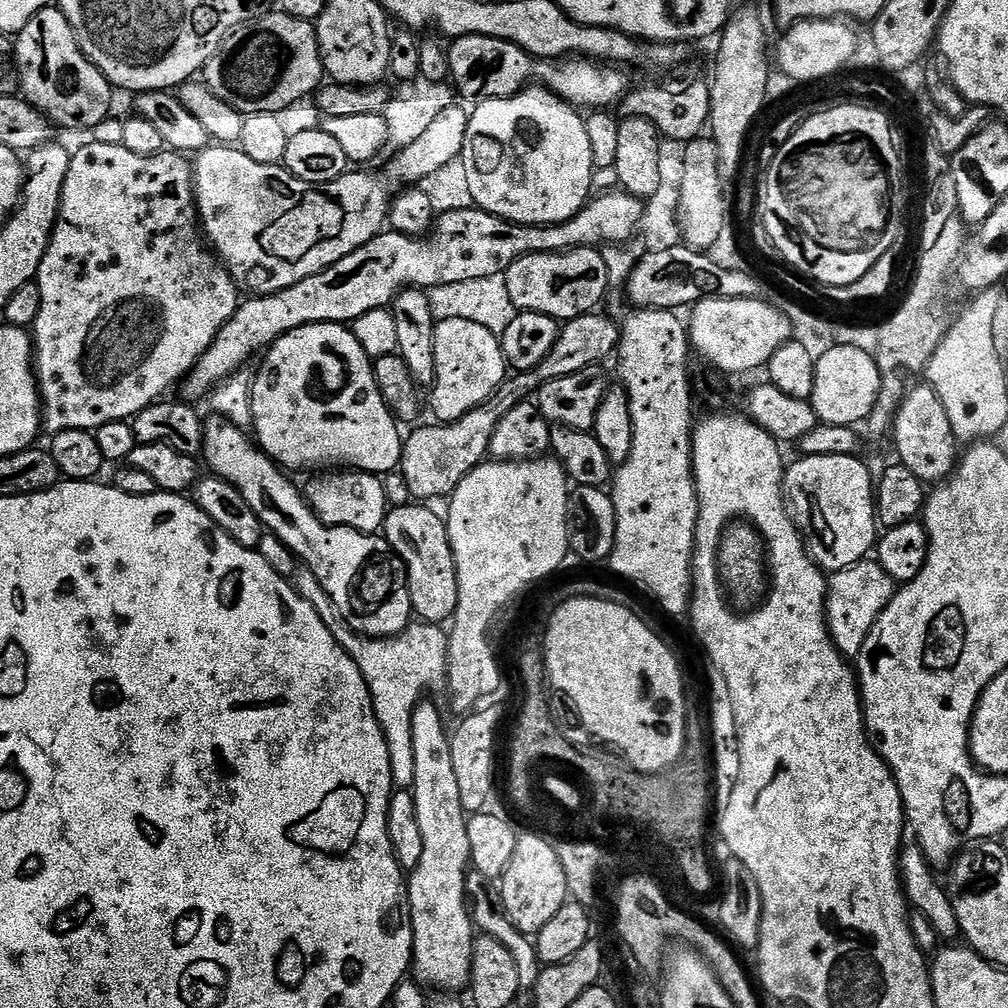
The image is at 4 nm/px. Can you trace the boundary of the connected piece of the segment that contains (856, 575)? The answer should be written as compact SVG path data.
M865 558L860 563L843 568L841 572L833 572L827 577L828 602L826 615L828 618L828 632L832 641L845 658L854 658L862 650L862 642L870 634L874 622L886 610L898 591L897 581L886 574L886 570L875 559Z

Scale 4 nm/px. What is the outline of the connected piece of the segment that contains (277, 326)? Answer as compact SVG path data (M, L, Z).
M609 190L603 195L589 199L581 208L580 213L571 216L561 224L515 224L509 220L498 218L489 212L482 212L473 206L458 212L442 212L435 217L434 227L423 238L408 236L404 232L391 230L381 231L366 246L346 254L330 267L323 268L310 278L302 278L294 286L286 290L278 290L269 296L248 298L239 305L236 313L224 323L220 332L214 338L212 345L198 358L191 372L184 377L182 389L183 399L197 402L209 395L216 385L233 376L239 371L258 348L264 350L280 336L285 336L290 330L301 328L307 324L343 324L351 325L352 321L362 318L362 314L370 314L370 310L388 308L392 300L405 288L423 288L425 290L448 283L468 282L471 279L491 278L494 275L505 275L508 267L516 260L526 255L538 255L542 252L565 252L568 249L603 245L622 245L637 235L640 220L643 217L644 204L630 193L623 190Z

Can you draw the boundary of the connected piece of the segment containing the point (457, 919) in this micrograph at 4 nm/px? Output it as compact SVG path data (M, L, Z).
M422 700L411 717L411 744L413 746L413 780L410 787L415 802L416 820L422 836L422 854L416 867L409 873L406 884L406 904L412 924L411 971L415 979L429 989L440 988L441 993L456 994L459 988L467 989L472 978L472 942L474 922L470 920L470 908L466 890L466 870L470 856L470 840L467 813L459 797L458 780L455 777L453 759L450 755L451 739L435 704Z

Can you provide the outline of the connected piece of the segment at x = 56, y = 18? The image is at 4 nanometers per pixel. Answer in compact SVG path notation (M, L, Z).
M49 6L34 14L34 18L30 18L30 22L26 22L26 26L15 37L14 47L16 73L20 76L19 95L48 117L53 125L60 127L61 124L64 128L91 130L94 126L98 126L98 122L109 119L111 112L108 111L112 108L114 89L78 46L74 30L59 7Z

